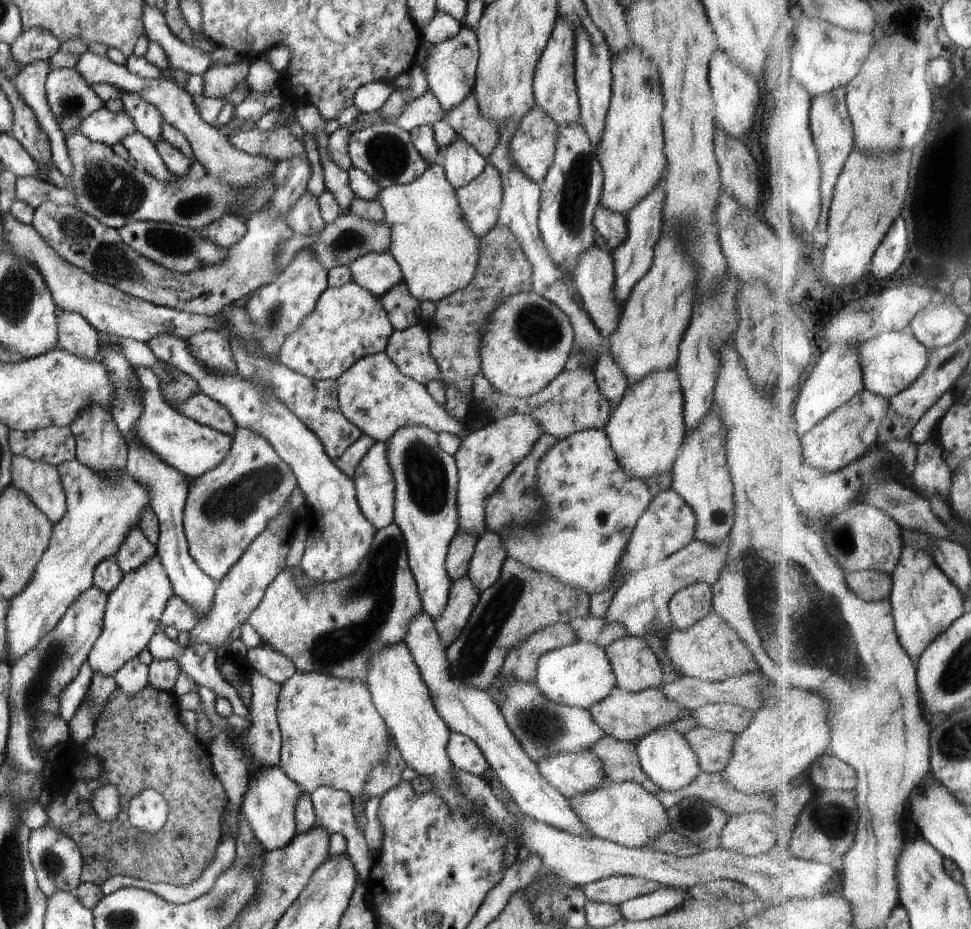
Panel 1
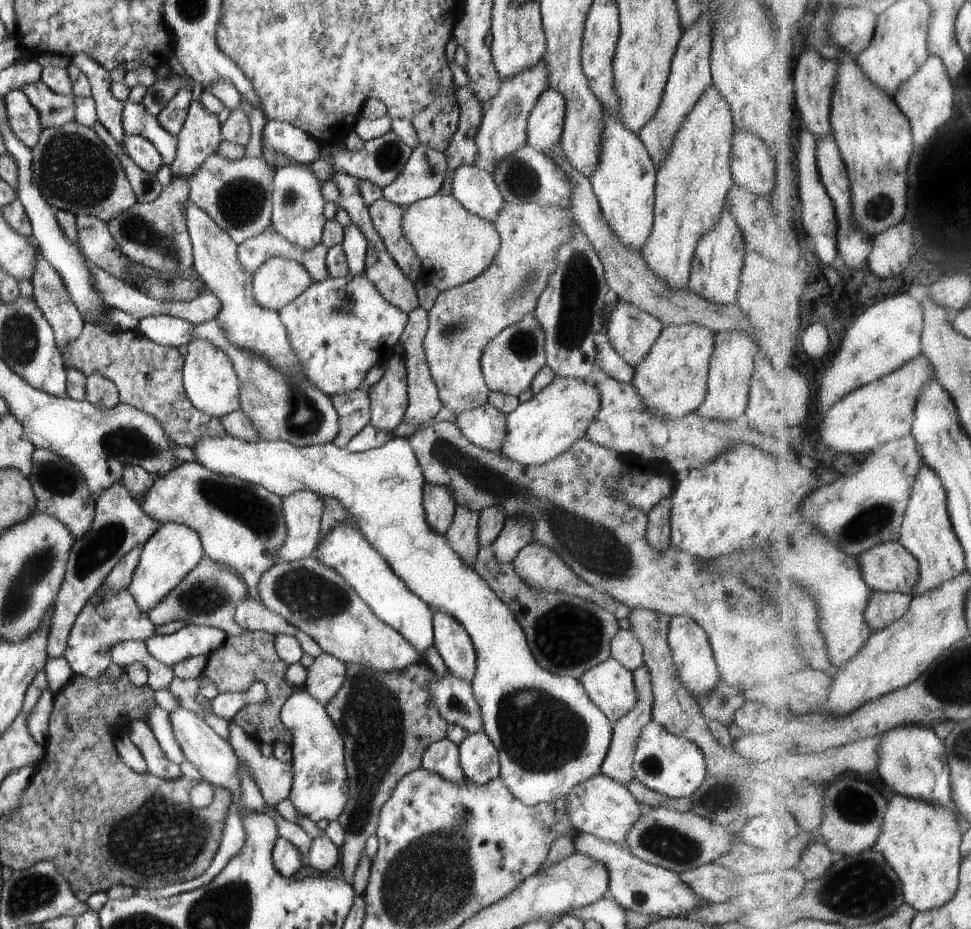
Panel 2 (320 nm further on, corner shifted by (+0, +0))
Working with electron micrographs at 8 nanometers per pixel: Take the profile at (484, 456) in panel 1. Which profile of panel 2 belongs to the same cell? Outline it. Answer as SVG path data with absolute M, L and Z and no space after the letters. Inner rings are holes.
M555 377L539 394L507 415L507 434L500 451L527 467L546 464L564 454L577 440L586 438L588 425L600 409L599 392L593 379Z

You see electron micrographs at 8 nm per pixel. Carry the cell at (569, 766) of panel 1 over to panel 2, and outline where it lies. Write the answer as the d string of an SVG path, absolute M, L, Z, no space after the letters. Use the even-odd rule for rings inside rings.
M602 774L576 785L569 792L567 801L569 821L578 830L597 836L600 840L621 845L626 840L628 831L640 820L646 809L624 785Z

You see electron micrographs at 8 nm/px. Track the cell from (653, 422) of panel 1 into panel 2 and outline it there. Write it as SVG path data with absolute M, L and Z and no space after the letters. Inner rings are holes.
M696 323L662 325L652 350L634 367L632 385L651 413L662 415L663 419L679 419L699 410L706 398L714 335L707 326Z

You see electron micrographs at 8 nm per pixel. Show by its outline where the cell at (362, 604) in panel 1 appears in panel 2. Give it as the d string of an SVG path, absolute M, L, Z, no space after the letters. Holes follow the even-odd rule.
M425 483L423 507L429 525L440 534L445 534L452 524L457 504L449 488Z

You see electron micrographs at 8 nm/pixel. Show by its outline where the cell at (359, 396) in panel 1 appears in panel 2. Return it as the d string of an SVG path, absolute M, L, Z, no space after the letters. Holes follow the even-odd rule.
M486 403L484 406L461 412L456 426L472 444L487 451L500 451L507 434L506 417Z

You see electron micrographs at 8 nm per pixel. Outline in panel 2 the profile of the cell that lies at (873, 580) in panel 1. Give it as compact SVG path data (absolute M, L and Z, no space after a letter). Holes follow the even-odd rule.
M875 591L867 612L873 632L891 627L911 611L915 597L908 593Z

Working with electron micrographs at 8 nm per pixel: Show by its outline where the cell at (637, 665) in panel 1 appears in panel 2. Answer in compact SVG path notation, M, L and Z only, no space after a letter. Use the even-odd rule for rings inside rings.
M620 629L611 640L611 656L629 671L644 665L643 648L631 629Z

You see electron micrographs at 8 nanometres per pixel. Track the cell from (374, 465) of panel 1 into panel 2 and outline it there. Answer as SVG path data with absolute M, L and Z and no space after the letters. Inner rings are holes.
M230 435L203 437L192 448L195 462L205 469L263 486L283 499L298 491L310 491L321 498L336 498L356 519L358 529L391 566L392 572L433 612L438 610L451 615L466 629L477 654L477 671L471 685L480 709L483 731L498 749L499 777L520 802L533 807L567 798L576 785L601 774L602 763L612 742L613 724L589 699L579 680L548 672L536 662L510 607L451 548L445 534L437 533L429 525L423 507L425 478L412 447L404 437L394 437L384 446L361 453L350 452L333 442L297 447L286 441L249 443Z

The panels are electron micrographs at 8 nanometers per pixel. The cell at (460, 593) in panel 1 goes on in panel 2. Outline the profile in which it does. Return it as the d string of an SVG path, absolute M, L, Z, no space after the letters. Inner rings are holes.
M464 505L455 508L452 524L445 532L449 545L461 559L471 567L479 551L479 518L478 511L470 510Z

